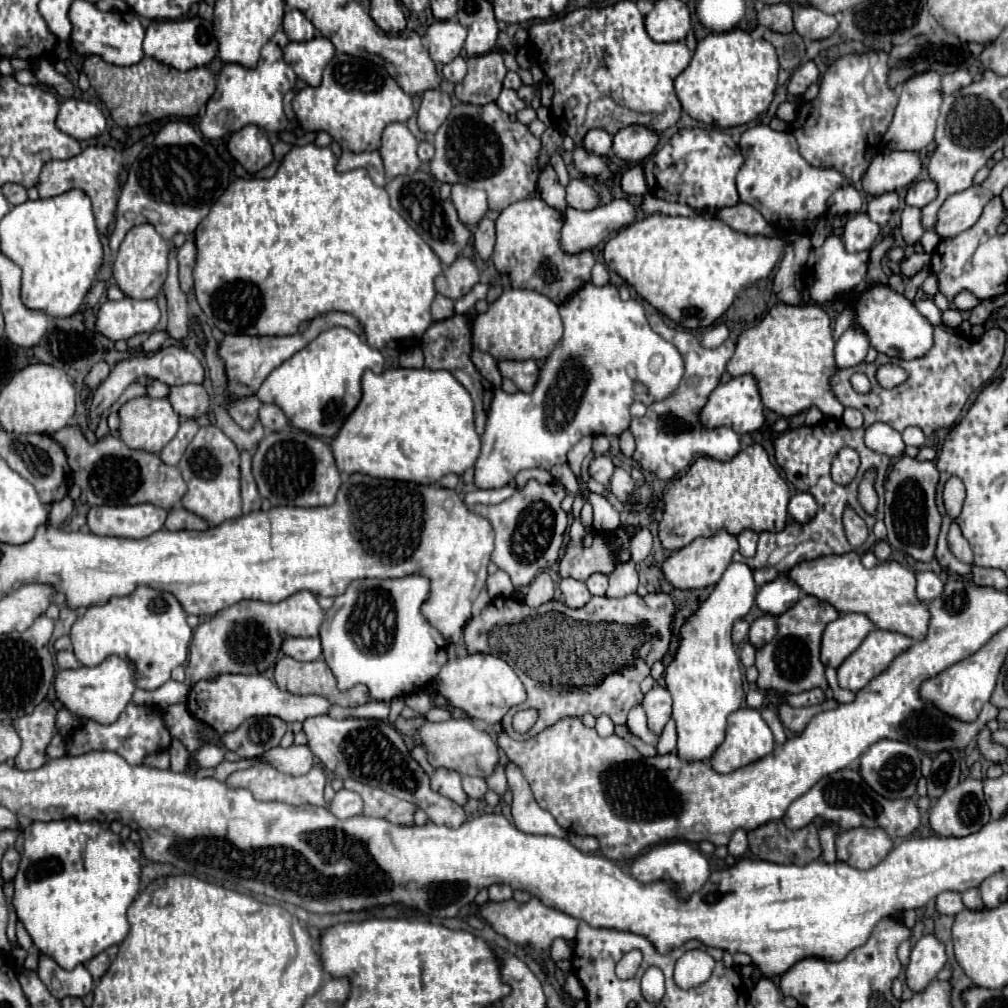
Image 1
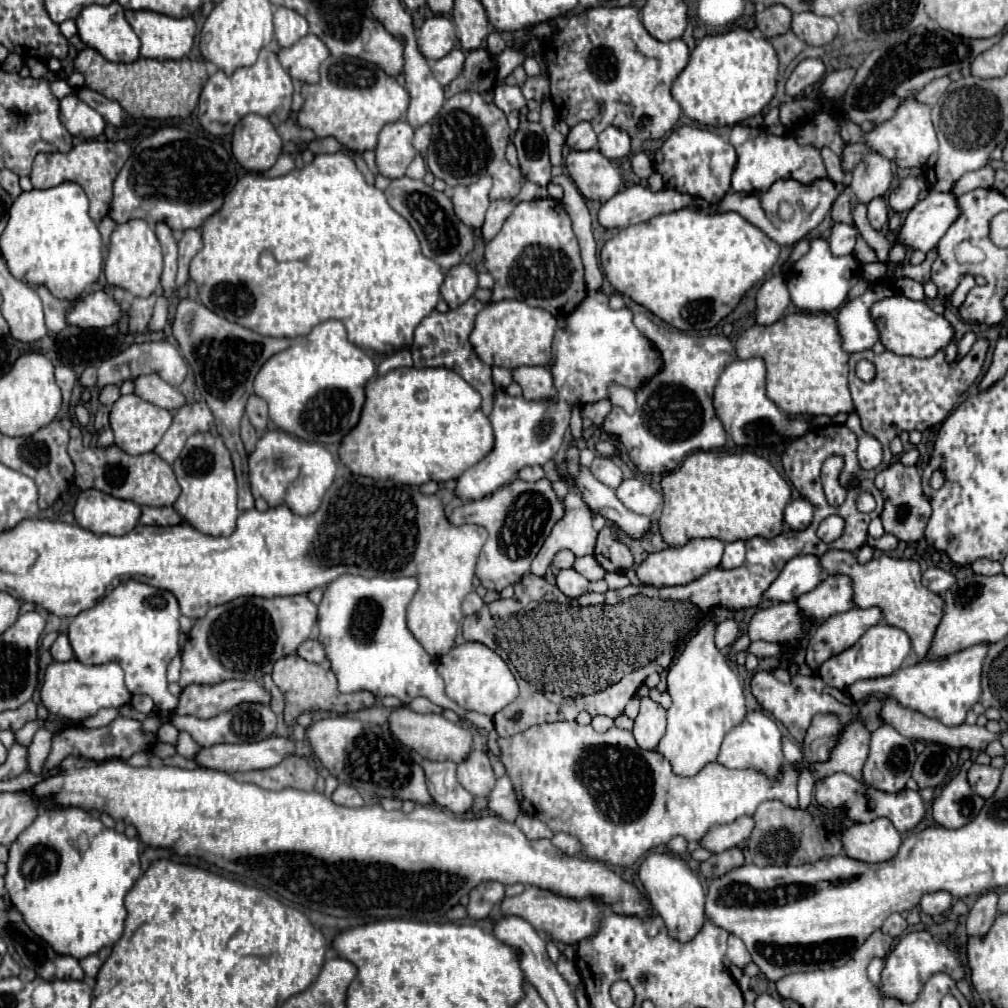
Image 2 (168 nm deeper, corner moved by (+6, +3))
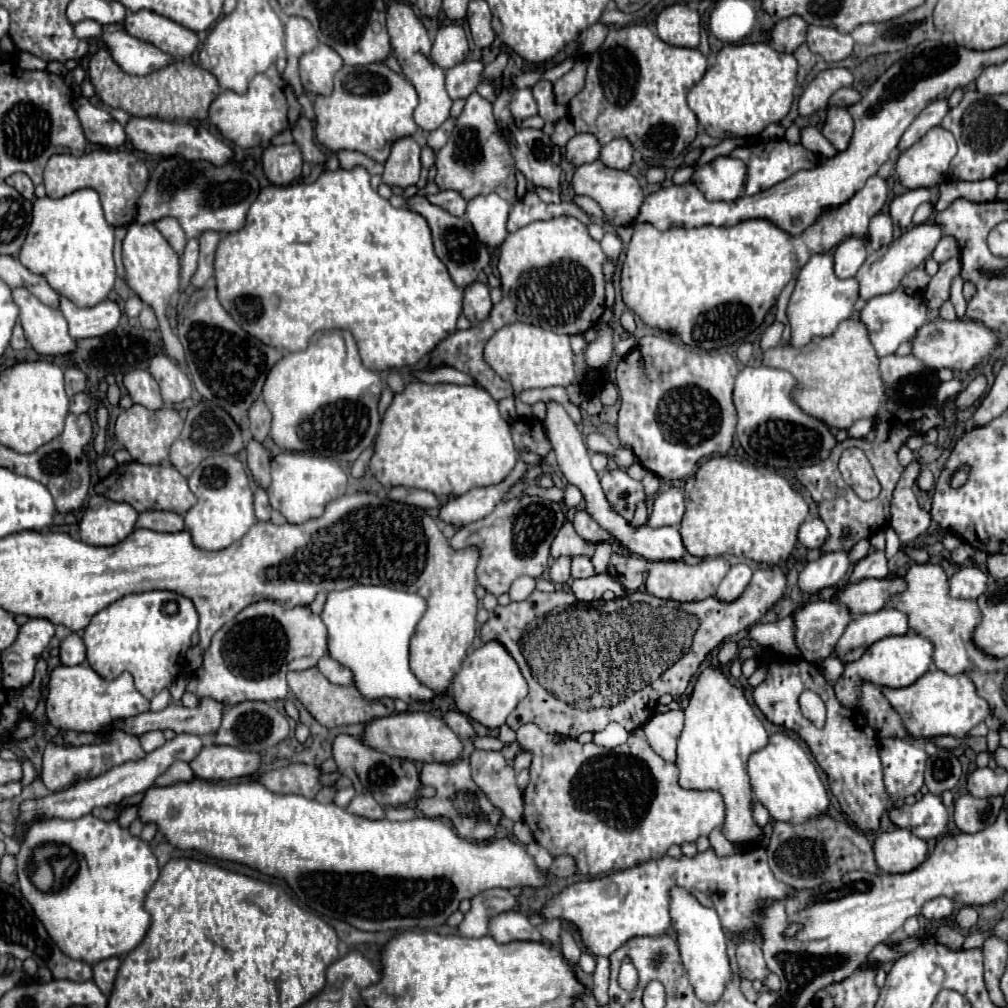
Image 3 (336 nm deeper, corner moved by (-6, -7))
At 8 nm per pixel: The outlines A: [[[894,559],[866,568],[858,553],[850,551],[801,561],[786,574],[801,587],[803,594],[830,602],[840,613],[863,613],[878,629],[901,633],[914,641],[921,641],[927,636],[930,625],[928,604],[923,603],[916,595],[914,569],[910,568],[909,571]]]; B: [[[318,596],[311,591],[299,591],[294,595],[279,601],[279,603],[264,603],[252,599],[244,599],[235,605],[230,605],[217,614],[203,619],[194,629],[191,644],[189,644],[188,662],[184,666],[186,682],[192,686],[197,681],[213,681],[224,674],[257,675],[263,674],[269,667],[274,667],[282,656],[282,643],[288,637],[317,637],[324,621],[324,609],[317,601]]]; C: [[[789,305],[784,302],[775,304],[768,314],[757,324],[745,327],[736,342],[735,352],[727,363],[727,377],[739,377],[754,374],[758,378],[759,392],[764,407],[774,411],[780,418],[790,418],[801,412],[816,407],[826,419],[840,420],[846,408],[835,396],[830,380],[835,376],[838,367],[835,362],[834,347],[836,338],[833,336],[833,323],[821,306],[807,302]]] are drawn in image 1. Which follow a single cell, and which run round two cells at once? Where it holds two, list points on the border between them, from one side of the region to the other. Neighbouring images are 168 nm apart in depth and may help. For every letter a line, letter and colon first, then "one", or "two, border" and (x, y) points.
A: one
B: one
C: one

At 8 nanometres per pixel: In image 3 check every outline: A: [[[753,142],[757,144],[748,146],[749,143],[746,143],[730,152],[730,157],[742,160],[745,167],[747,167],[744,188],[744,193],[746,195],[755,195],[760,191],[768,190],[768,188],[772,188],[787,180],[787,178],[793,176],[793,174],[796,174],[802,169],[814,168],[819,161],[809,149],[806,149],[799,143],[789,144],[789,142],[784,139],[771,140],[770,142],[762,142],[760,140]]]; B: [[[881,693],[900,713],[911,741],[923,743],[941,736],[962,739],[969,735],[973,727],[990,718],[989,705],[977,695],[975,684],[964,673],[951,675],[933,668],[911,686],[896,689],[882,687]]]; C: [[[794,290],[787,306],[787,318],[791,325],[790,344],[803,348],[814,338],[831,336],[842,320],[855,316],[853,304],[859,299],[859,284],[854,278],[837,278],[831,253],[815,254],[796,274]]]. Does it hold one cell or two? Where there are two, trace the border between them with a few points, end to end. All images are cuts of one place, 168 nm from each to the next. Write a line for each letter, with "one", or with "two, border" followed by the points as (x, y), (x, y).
A: one
B: one
C: one

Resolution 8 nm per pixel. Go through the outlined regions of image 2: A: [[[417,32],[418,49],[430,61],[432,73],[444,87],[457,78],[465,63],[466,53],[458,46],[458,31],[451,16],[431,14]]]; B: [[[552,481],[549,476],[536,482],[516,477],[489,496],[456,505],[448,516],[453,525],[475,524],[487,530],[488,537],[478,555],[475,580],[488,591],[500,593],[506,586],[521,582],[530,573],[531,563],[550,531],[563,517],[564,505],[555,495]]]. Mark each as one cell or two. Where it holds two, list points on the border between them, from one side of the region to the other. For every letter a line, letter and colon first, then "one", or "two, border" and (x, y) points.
A: two, border (457, 46), (443, 56), (430, 63)
B: one

